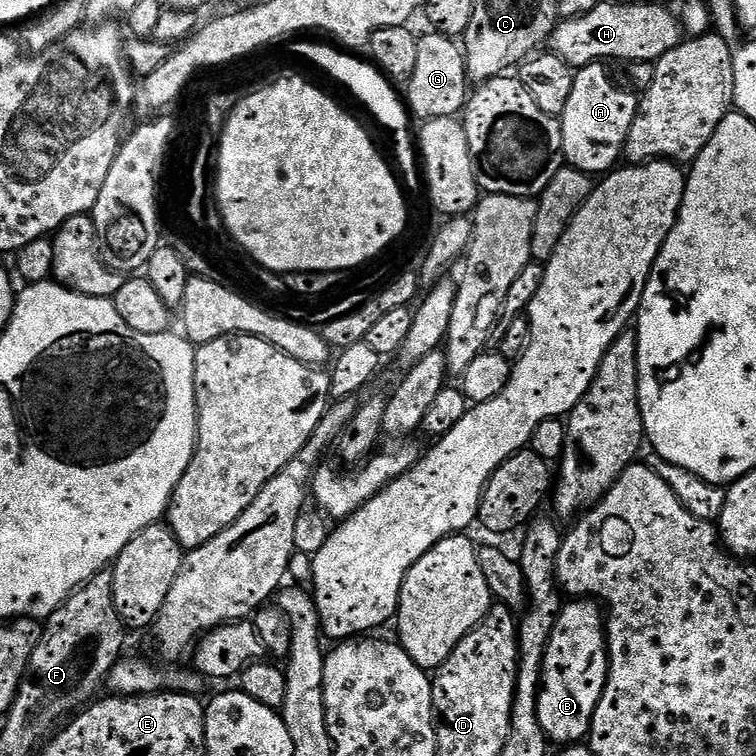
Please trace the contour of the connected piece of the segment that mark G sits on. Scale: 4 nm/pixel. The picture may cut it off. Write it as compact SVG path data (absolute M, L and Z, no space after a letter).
M429 31L429 36L421 35L418 39L418 59L414 74L406 85L406 104L417 121L459 117L468 103L470 81L468 65L464 62L463 47L453 37L443 36L441 32Z

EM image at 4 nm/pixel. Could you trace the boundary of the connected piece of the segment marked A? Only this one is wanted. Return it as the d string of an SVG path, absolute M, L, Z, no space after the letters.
M603 63L588 64L574 78L574 90L566 110L558 117L562 130L564 159L571 167L589 174L607 174L621 163L624 143L636 117L637 93L627 92L612 81Z

